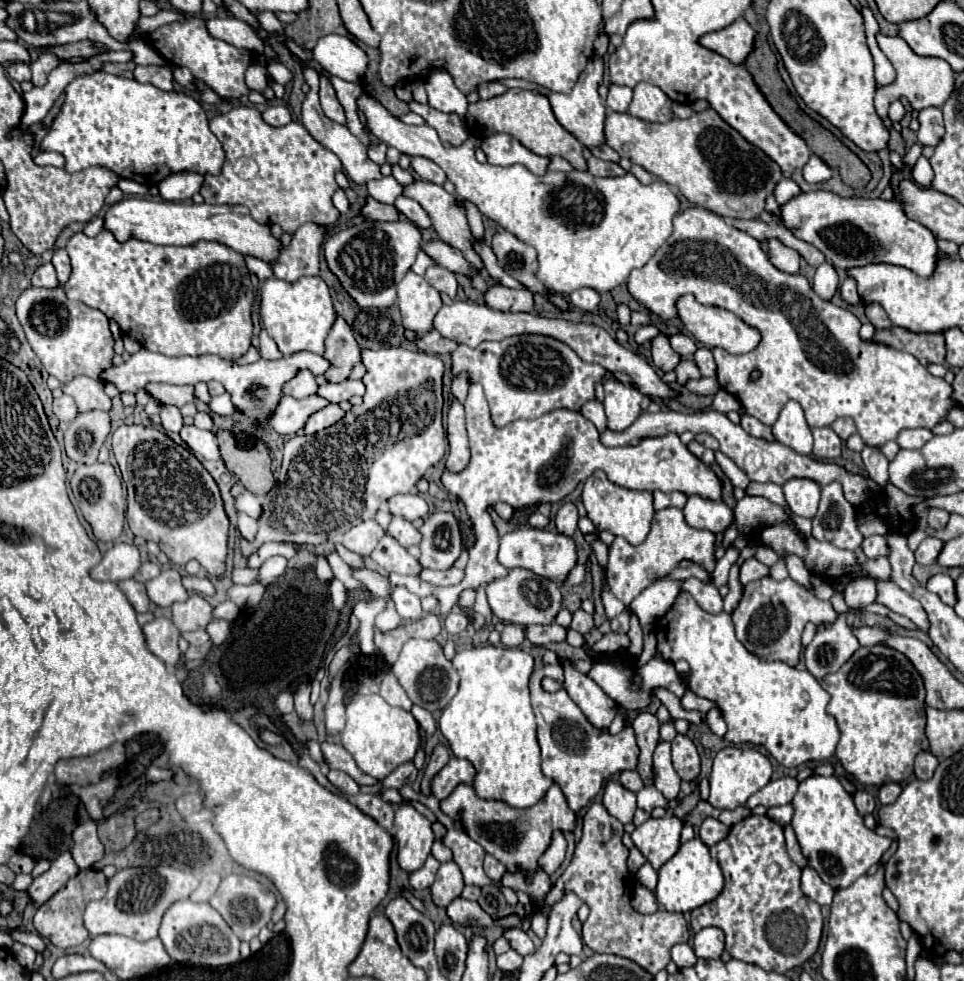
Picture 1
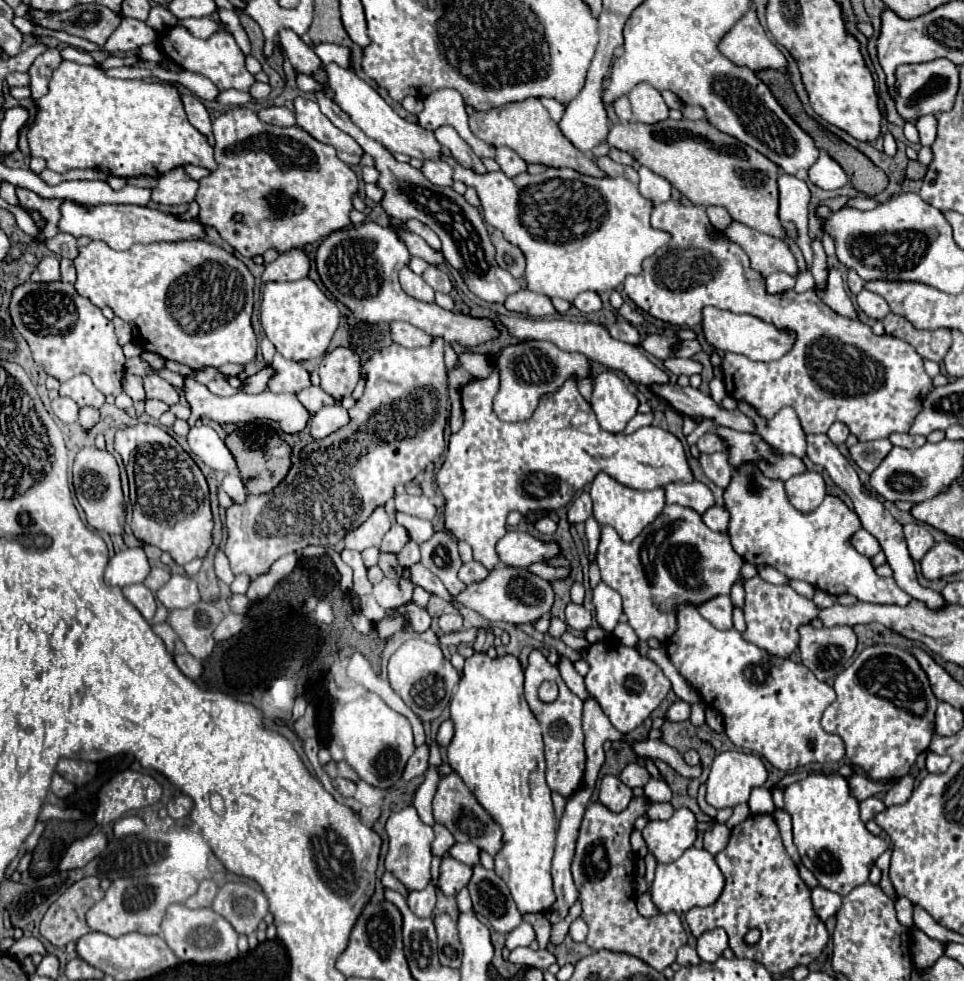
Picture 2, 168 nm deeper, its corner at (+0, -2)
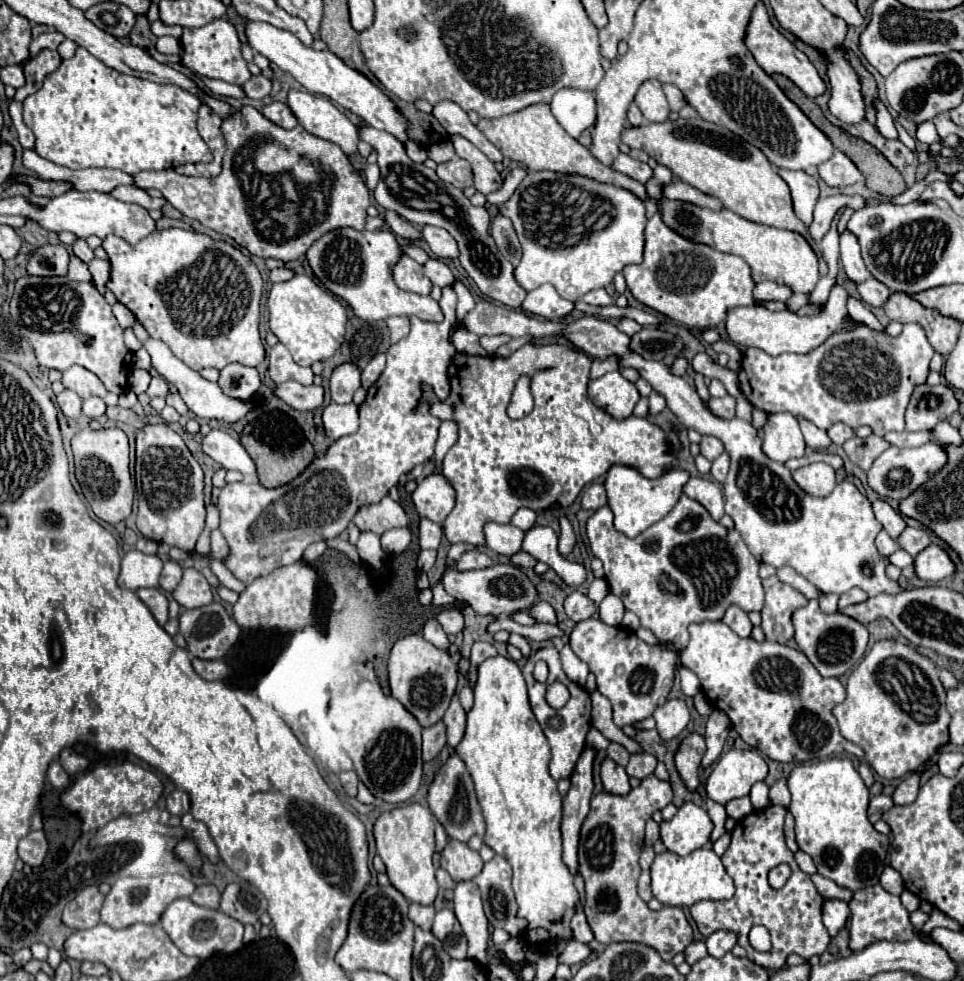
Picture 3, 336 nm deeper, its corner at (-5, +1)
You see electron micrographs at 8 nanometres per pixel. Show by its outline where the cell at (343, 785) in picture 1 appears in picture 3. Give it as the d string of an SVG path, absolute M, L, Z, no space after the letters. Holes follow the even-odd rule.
M355 771L339 773L339 781L341 781L341 785L343 785L343 789L347 791L349 797L357 795L357 775L355 775Z

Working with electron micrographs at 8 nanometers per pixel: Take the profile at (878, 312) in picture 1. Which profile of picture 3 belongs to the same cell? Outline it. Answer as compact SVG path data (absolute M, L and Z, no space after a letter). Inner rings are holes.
M869 277L865 283L857 285L857 291L859 291L861 299L871 307L883 307L887 303L887 299L891 297L891 289L887 285L883 285L881 281L877 281L875 277Z

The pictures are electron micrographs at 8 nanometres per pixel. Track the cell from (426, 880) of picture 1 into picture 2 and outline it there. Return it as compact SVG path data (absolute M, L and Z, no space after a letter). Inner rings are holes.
M426 886L426 890L420 890L420 892L410 892L408 894L408 906L410 910L418 916L418 918L430 918L432 910L434 910L434 904L436 904L436 890L434 886Z

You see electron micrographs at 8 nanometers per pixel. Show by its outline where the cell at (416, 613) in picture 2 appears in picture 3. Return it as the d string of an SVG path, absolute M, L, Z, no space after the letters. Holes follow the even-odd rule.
M429 619L425 625L423 625L423 637L429 641L429 643L433 643L435 647L439 647L439 649L449 649L449 637L447 637L447 633L443 631L443 627L439 627L439 621L437 619Z

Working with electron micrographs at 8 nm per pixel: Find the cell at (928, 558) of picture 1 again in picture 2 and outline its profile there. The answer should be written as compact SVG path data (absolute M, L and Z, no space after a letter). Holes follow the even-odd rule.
M916 522L906 524L904 534L906 534L906 540L908 540L908 552L910 552L914 562L918 562L934 546L932 534L922 524L916 524Z

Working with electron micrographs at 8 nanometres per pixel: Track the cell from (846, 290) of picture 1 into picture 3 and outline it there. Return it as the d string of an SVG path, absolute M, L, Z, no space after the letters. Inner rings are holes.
M847 231L841 235L841 263L843 263L843 269L849 275L849 279L855 283L863 283L871 277L871 273L867 271L867 267L861 259L857 237Z

